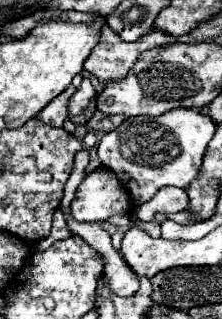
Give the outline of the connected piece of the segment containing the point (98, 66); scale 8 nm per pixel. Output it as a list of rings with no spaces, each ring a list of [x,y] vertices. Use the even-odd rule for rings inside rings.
[[[105,24],[99,44],[93,48],[93,54],[85,62],[85,70],[91,72],[103,86],[107,86],[109,82],[123,80],[141,52],[173,42],[177,42],[177,38],[161,30],[153,30],[135,42],[125,42]]]

